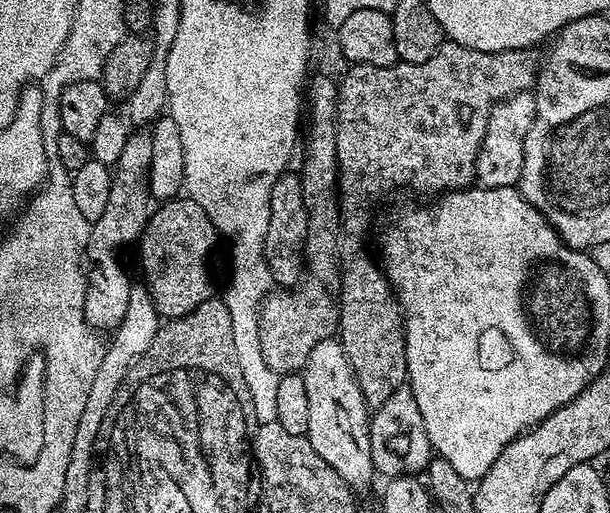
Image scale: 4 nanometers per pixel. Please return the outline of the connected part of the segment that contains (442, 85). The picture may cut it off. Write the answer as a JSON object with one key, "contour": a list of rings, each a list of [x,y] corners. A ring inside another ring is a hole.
{"contour":[[[452,42],[442,43],[441,49],[427,62],[407,64],[398,62],[391,66],[367,66],[366,64],[352,65],[345,77],[340,77],[337,86],[337,133],[335,134],[335,146],[337,147],[337,178],[339,192],[343,197],[343,232],[346,237],[361,236],[369,228],[369,212],[364,208],[365,199],[368,196],[381,196],[392,188],[418,188],[421,192],[433,192],[441,194],[446,190],[460,190],[470,187],[477,175],[477,155],[481,149],[483,138],[487,134],[487,122],[494,103],[504,100],[507,96],[513,96],[517,92],[530,91],[536,85],[539,71],[539,56],[532,48],[520,48],[519,50],[503,50],[502,52],[484,52],[483,50],[471,50],[462,44]]]}

